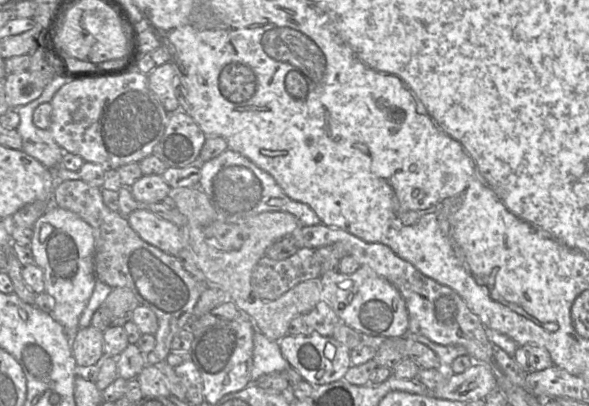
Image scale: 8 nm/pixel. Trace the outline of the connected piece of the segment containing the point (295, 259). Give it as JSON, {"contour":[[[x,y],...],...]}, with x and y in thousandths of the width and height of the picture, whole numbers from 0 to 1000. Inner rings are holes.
{"contour":[[[509,611],[479,640],[445,631],[428,665],[428,724],[447,741],[469,739],[511,695],[542,690],[545,655],[538,618],[530,611]]]}

